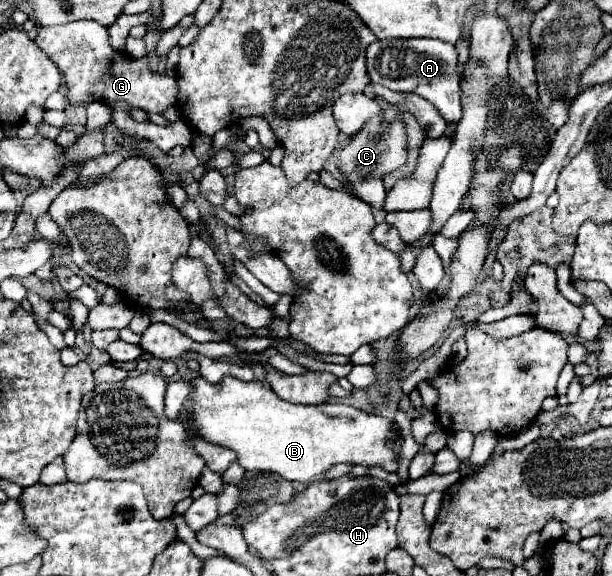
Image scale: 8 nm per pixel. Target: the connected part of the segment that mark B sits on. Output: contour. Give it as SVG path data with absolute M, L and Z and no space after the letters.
M195 376L187 380L193 386L189 400L185 402L179 422L193 430L193 434L209 444L225 446L237 454L237 462L245 470L259 470L259 472L277 472L287 480L293 482L311 482L321 472L327 472L331 466L339 462L351 464L369 464L369 466L383 466L387 472L397 472L397 454L393 454L385 444L393 436L393 422L375 414L367 414L357 410L349 404L289 404L287 400L279 398L269 384L259 380L243 382L233 376L221 378L219 384L209 384L205 378Z

